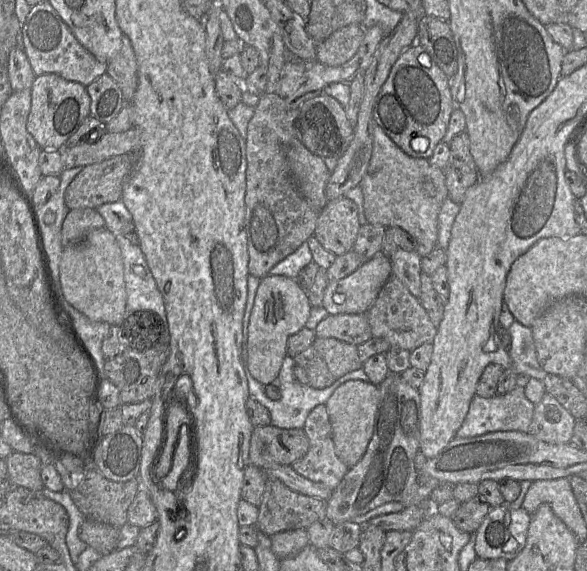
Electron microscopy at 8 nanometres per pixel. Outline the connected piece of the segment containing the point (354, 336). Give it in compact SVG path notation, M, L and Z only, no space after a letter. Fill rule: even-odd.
M364 313L329 314L318 323L315 329L315 337L335 338L355 346L373 338L370 325Z

